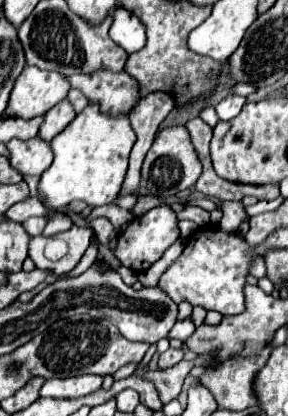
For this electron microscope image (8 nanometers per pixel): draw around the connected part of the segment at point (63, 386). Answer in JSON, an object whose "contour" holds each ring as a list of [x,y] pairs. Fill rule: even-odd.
{"contour":[[[80,375],[70,379],[50,379],[42,385],[40,397],[56,397],[56,399],[78,399],[88,393],[100,389],[102,377],[100,375]]]}

